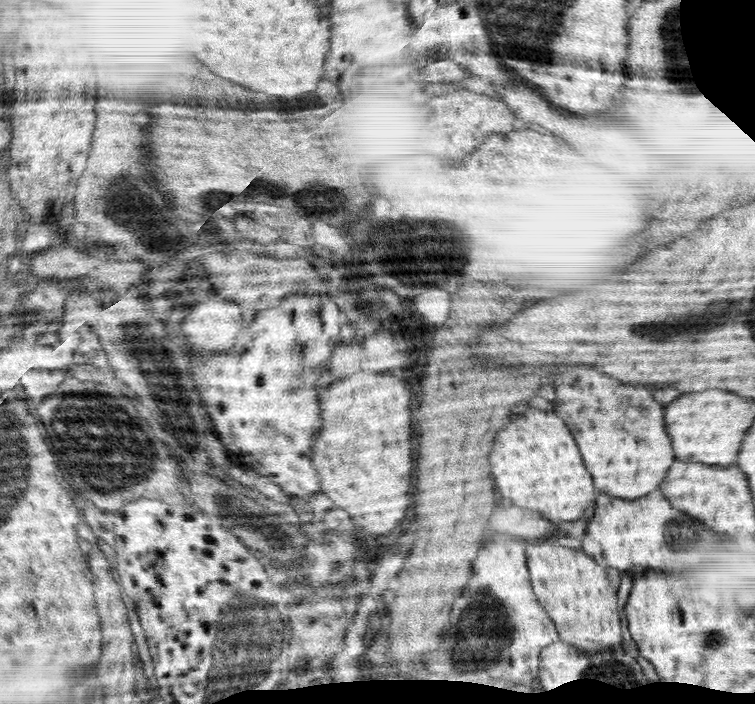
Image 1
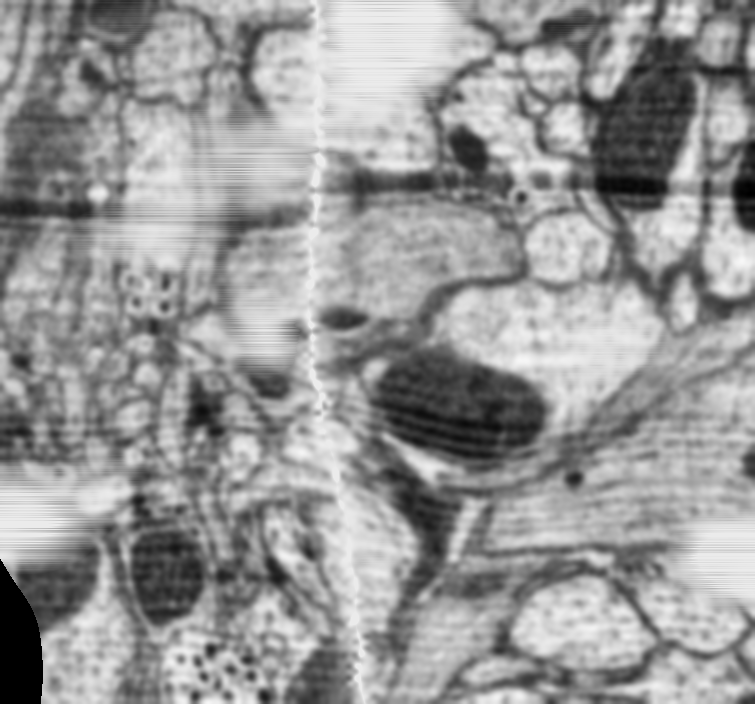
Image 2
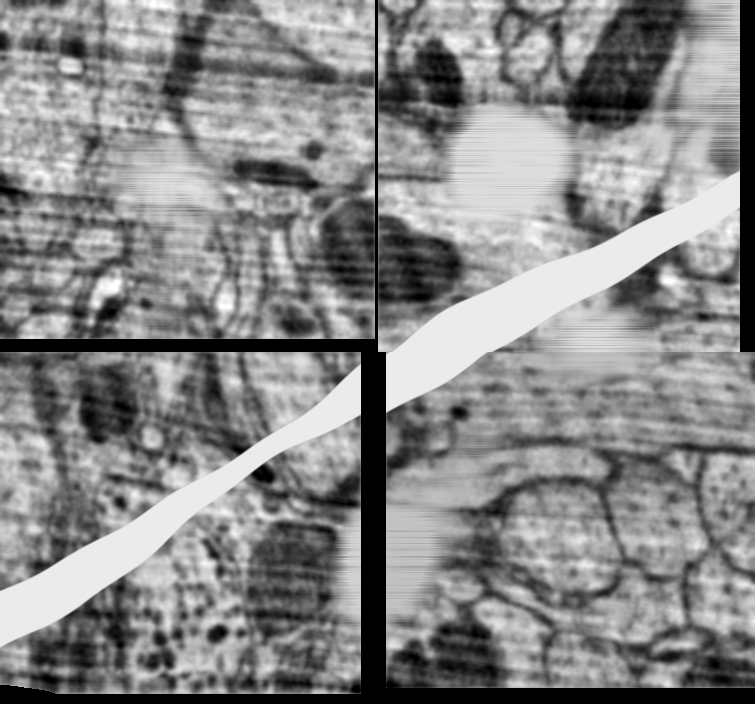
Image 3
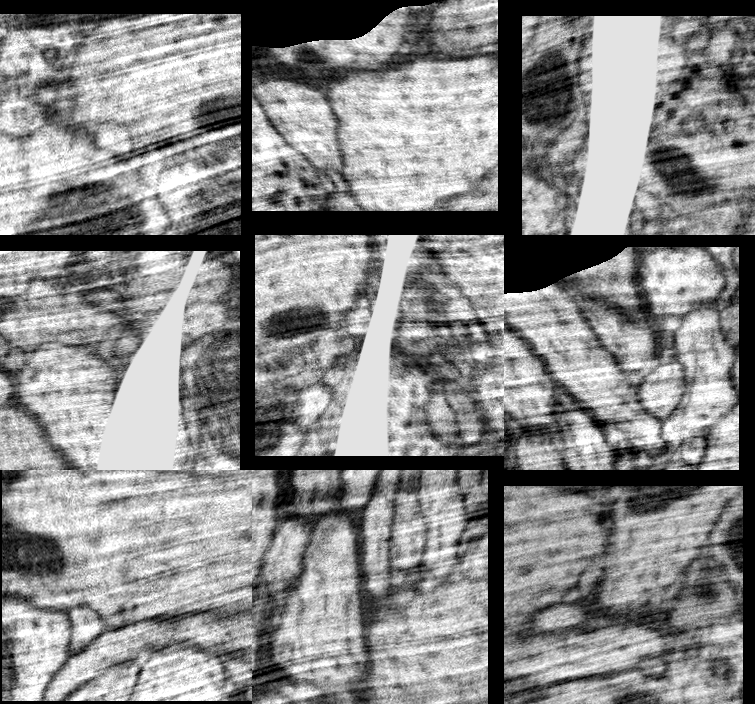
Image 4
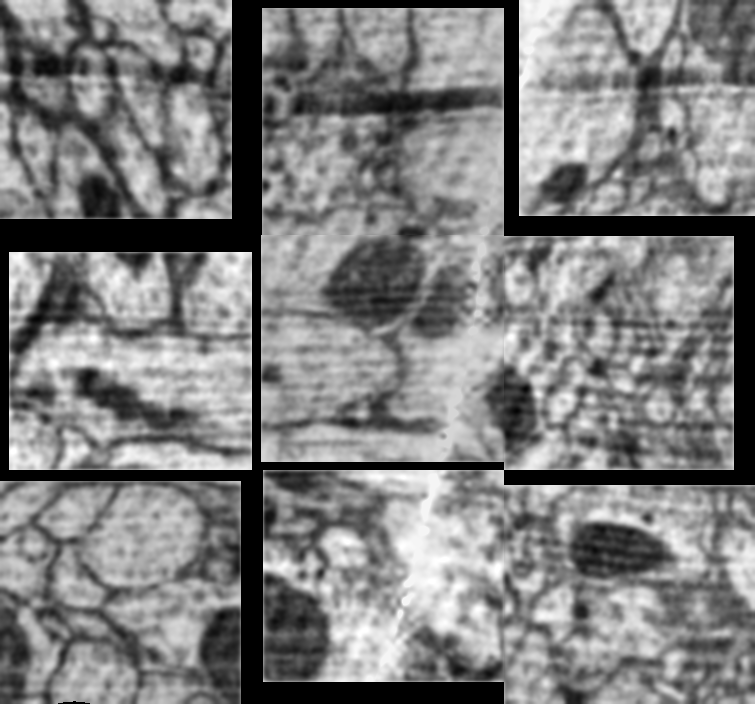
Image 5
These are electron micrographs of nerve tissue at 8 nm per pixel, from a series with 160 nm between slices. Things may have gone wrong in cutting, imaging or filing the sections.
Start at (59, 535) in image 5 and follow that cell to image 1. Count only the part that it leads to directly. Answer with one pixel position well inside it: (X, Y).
(622, 439)

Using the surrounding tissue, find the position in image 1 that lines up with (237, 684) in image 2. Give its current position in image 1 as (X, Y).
(212, 564)

